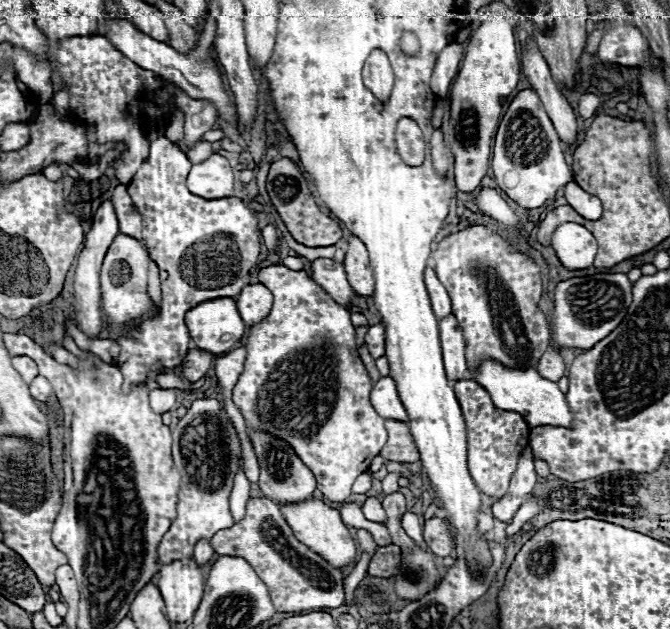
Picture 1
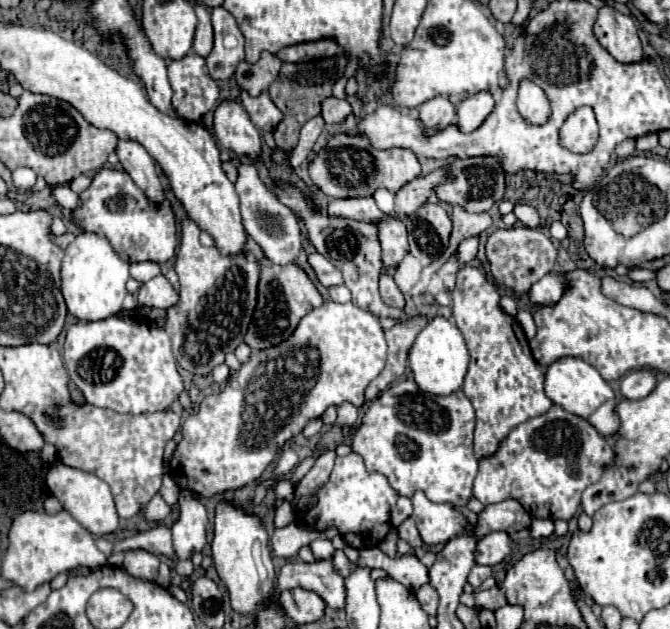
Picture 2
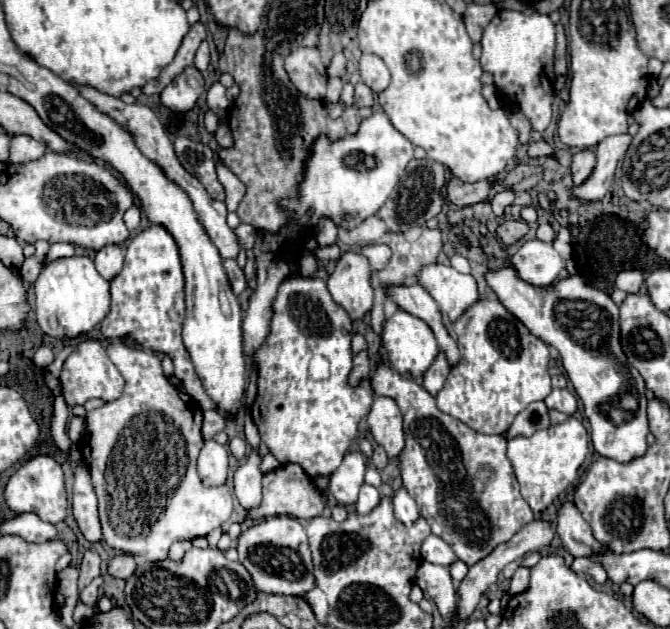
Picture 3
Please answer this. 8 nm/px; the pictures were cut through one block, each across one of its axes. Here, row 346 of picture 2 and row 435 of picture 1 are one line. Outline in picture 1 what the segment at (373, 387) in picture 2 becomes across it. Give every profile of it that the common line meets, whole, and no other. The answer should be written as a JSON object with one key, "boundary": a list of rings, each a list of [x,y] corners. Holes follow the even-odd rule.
{"boundary":[[[386,420],[388,442],[382,448],[380,456],[392,462],[418,462],[418,450],[410,436],[408,424],[400,420]]]}

